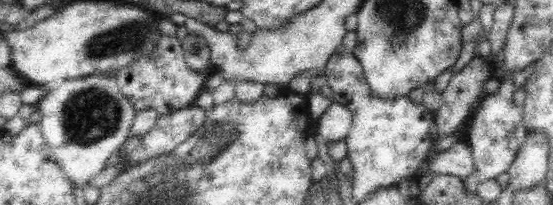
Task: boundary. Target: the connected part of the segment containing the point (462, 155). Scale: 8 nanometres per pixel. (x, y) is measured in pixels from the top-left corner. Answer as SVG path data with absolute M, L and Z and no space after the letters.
M465 141L453 144L447 151L435 154L429 162L429 171L447 173L465 179L475 171L470 146Z

